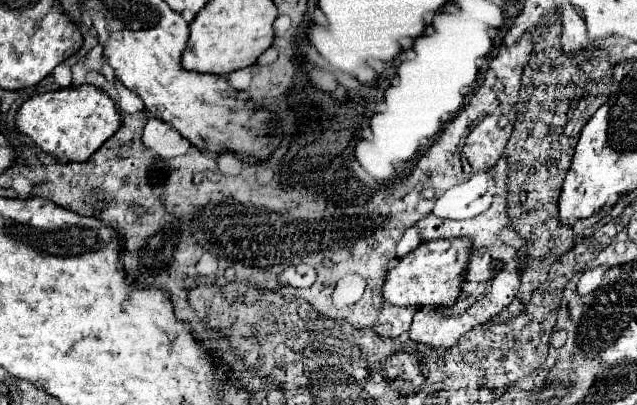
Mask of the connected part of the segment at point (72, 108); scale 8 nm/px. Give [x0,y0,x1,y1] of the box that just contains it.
[16,84,122,162]

